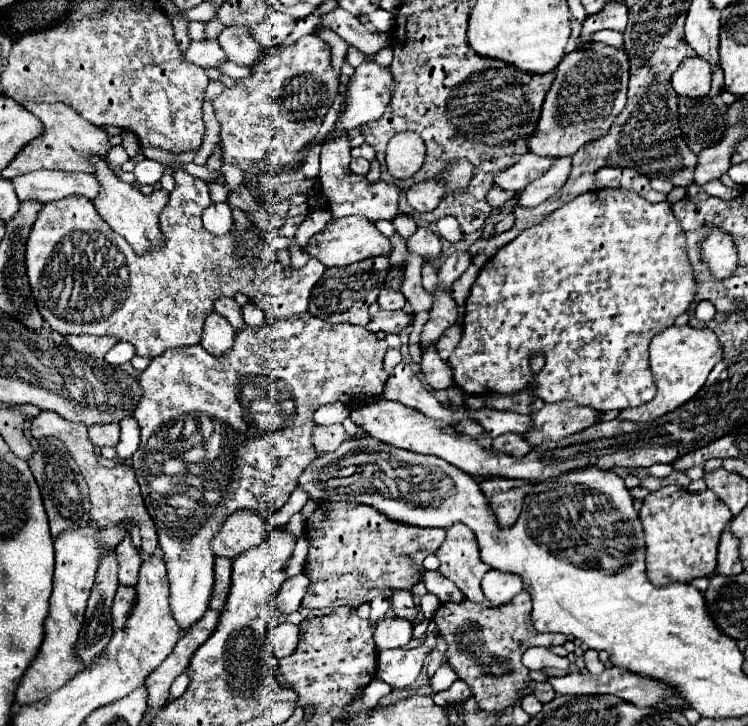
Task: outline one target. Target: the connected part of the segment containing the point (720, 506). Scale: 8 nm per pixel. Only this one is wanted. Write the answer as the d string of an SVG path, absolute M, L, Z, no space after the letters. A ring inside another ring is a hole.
M664 486L644 498L638 514L646 540L646 576L654 586L690 582L698 576L714 574L720 534L732 520L730 510L714 492L694 494L680 486Z

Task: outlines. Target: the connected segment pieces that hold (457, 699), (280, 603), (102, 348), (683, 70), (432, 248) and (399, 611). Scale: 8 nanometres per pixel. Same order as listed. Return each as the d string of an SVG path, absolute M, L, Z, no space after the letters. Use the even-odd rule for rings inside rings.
M456 680L448 690L442 690L442 692L436 692L432 698L438 706L444 706L444 704L464 704L468 698L470 698L470 688L466 686L466 682L462 680Z
M302 570L300 574L288 578L288 580L282 584L282 588L278 590L278 596L276 596L276 600L274 600L274 606L276 606L280 612L284 612L284 614L290 614L290 612L298 610L304 594L306 594L306 590L308 590L310 580L312 580L312 578L310 578L310 574L308 574L306 570Z
M66 336L68 344L82 352L82 354L88 354L88 356L94 356L94 358L104 358L104 354L118 342L116 338L112 336Z
M698 56L686 58L672 74L672 86L680 96L706 96L710 92L710 64Z
M418 228L408 240L406 240L406 248L410 254L418 254L424 260L436 260L440 256L440 238L438 234L426 230L426 228Z
M396 590L394 596L392 596L392 610L398 618L404 618L404 620L414 620L416 614L418 614L418 608L414 604L414 598L408 590Z

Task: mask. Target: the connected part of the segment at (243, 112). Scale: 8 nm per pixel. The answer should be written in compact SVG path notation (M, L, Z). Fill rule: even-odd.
M308 34L290 46L276 46L270 52L262 52L260 60L252 66L252 74L236 80L232 88L226 88L212 102L216 120L220 122L224 160L238 164L244 172L256 160L266 160L272 168L292 164L296 152L318 134L324 114L338 94L338 84L338 74L330 66L330 48L316 34Z

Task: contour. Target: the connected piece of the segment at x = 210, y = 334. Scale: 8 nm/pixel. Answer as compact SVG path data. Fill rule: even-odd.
M210 314L204 322L204 332L202 332L202 348L214 356L230 352L234 344L236 332L234 328L222 318L220 314Z

